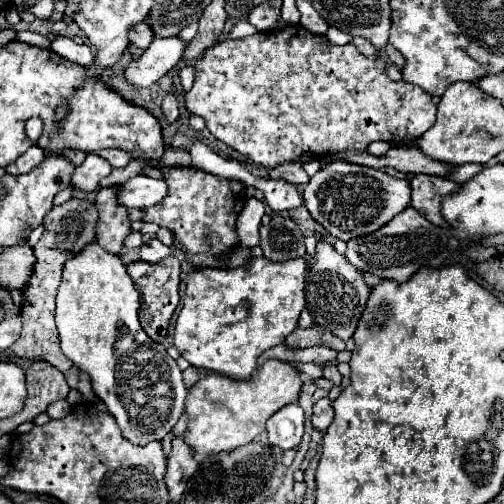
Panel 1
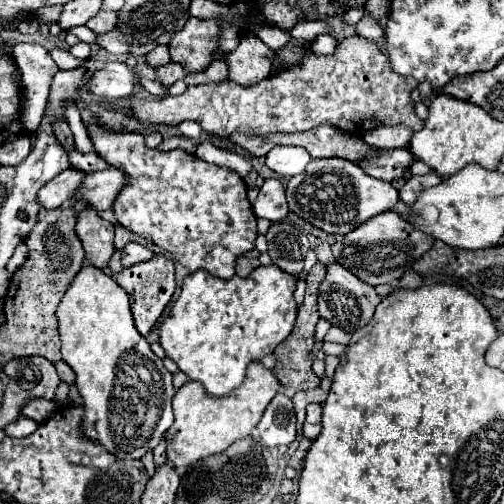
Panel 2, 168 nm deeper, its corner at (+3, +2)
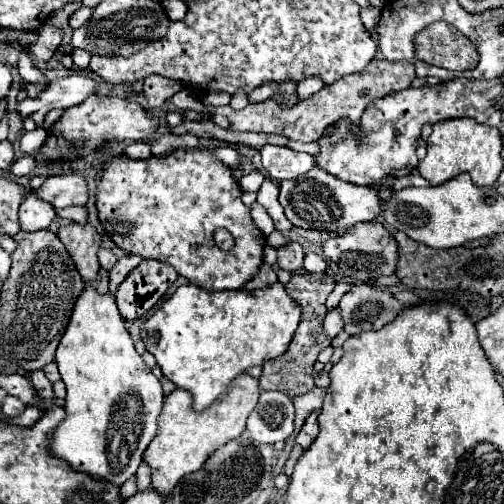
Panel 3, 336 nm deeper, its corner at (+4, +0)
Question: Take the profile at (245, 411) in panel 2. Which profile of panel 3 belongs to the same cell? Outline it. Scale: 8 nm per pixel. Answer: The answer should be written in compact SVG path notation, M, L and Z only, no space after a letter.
M240 373L228 389L202 413L192 409L192 397L184 389L174 389L170 395L164 397L160 421L158 421L158 431L152 443L144 451L144 463L152 469L152 483L150 487L158 491L160 495L168 495L176 483L194 471L198 471L204 461L222 445L228 441L240 437L240 433L246 427L246 419L256 407L260 395L258 379Z

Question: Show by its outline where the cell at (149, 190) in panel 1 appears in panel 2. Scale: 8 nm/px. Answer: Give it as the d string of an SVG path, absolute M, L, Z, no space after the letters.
M117 169L95 171L89 173L75 199L85 199L89 205L97 207L97 211L113 209L113 203L125 183L129 183L129 175L125 175L123 171Z

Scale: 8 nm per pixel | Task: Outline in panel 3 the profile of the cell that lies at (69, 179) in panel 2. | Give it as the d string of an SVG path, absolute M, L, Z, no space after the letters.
M28 193L26 201L20 205L18 217L22 231L48 229L50 223L54 221L54 207L48 205L46 201L40 201L34 193Z

